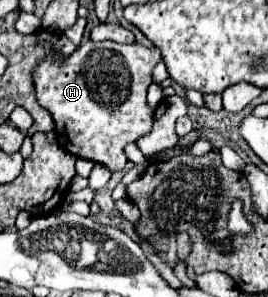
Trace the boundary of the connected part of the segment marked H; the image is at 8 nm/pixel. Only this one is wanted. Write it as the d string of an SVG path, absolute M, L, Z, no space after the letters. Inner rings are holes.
M111 40L83 42L65 62L49 56L33 70L37 100L55 120L59 146L107 166L111 172L127 164L125 146L137 142L153 126L153 108L147 104L151 72L161 62L157 46L119 44Z

